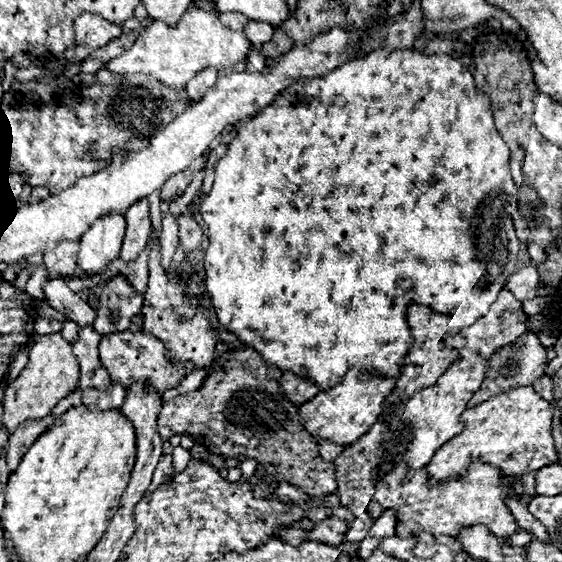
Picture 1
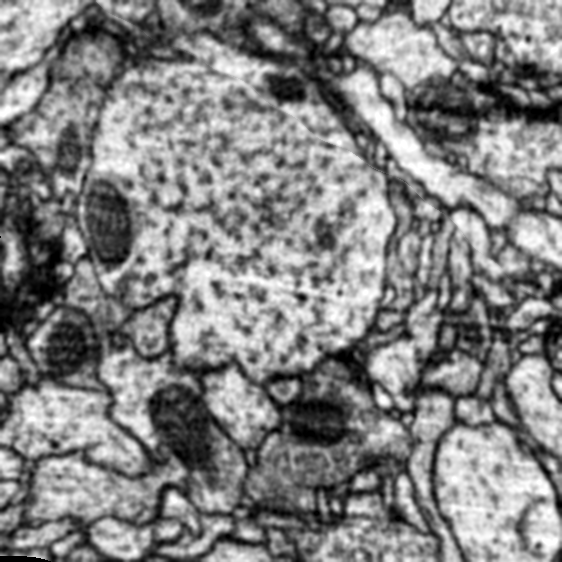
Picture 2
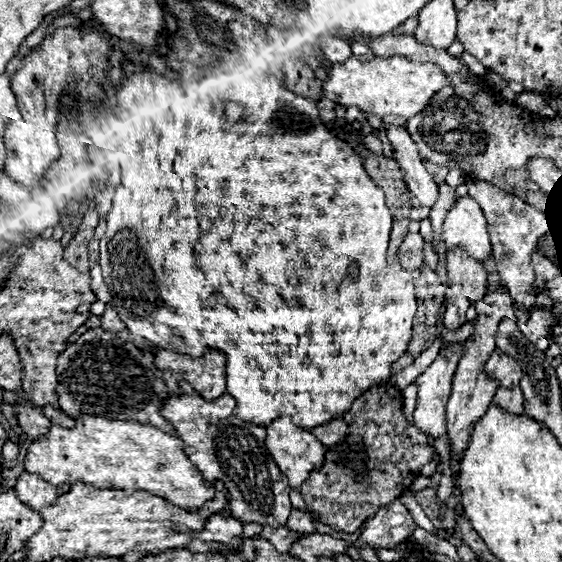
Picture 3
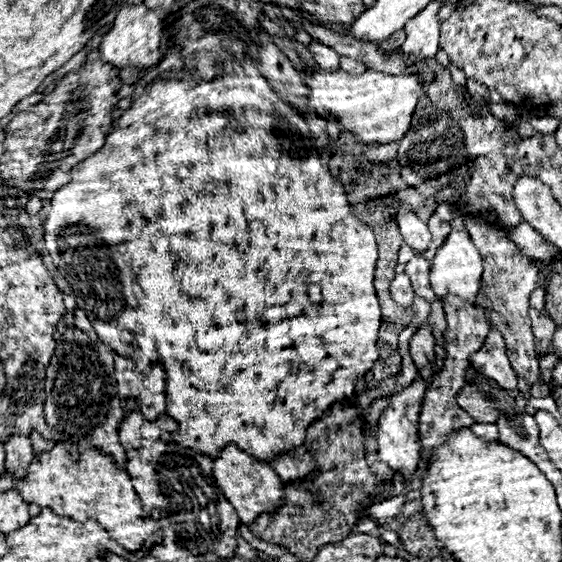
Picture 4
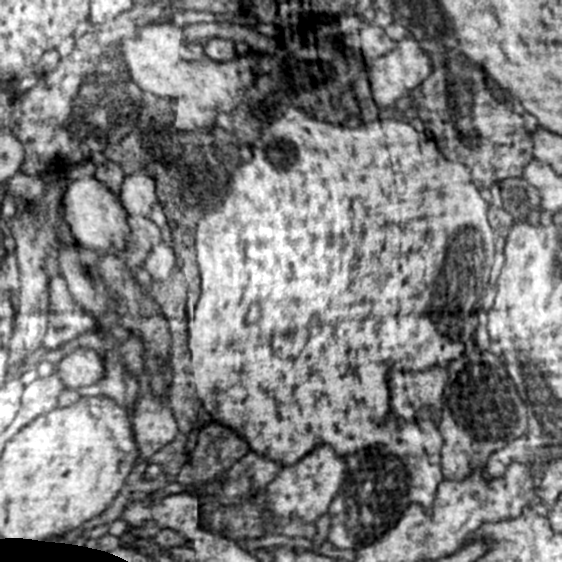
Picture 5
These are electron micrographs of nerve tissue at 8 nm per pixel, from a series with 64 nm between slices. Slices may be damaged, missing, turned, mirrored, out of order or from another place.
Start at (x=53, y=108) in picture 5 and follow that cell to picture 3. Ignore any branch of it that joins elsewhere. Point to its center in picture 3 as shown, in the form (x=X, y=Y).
(x=466, y=129)

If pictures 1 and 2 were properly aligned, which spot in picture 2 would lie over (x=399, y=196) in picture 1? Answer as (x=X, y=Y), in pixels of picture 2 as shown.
(x=193, y=197)

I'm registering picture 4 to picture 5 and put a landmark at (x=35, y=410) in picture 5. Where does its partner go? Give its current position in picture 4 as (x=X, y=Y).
(x=524, y=442)

